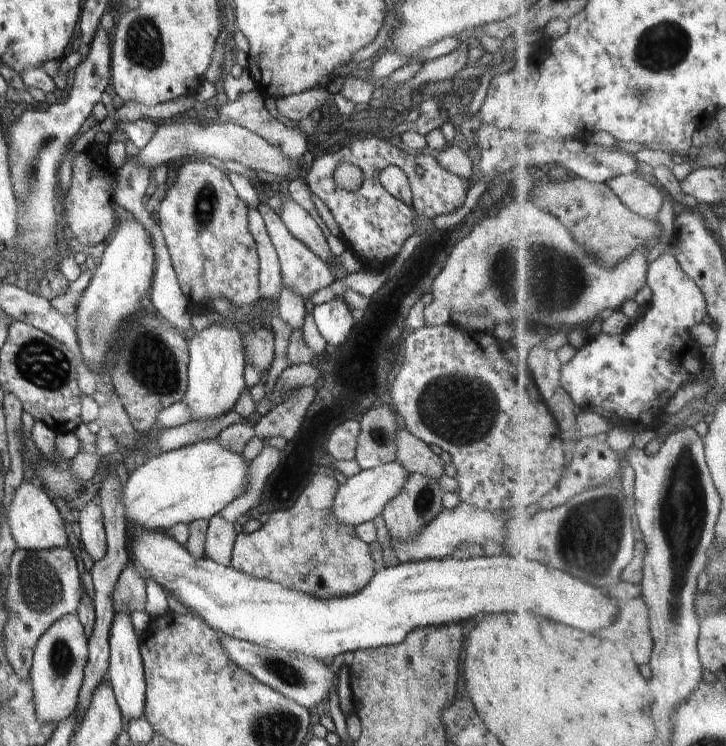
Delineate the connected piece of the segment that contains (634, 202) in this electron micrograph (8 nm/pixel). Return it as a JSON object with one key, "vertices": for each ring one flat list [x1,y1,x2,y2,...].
{"vertices":[[632,173,614,178,609,185,636,214,658,221,666,196,654,182]]}

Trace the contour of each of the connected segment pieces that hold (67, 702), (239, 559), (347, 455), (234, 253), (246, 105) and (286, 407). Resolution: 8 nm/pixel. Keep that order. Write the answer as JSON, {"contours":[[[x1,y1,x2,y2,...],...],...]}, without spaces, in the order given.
{"contours":[[[76,613,67,614,51,624,38,639,29,678,34,688,34,712,40,722,54,722,58,726,75,712,88,662,88,640]],[[318,467,290,508,269,513,268,522,256,532,236,535,232,568,320,600,350,596,366,588,379,567,370,556,368,545,356,536,355,527,338,524,332,518,330,512,338,487,334,470]],[[356,419,342,422,330,434,326,444,328,452,335,460,354,460,360,424]],[[194,158,180,166,176,183,168,190,158,210,158,226,165,239,178,285,188,301,208,304,209,298,220,296,229,300,232,307,242,307,244,314,254,314,251,307,260,300,259,257,256,242,249,230,248,212,249,208,238,196,227,172,220,165,215,167,208,159]],[[256,89,244,92,235,102,230,101,226,106,220,107,217,118,220,123,230,122,250,130,253,134,266,140,266,143,276,146,276,149,279,149,286,157,300,159,308,152,308,136,300,128,286,126,280,120,274,119,266,109,264,94]],[[316,386,298,387,286,402,274,405,270,412,258,419,258,424,254,424,256,438,266,442,273,436,281,436,286,442,296,438,298,430,302,428,306,410,316,396,315,389]]]}

